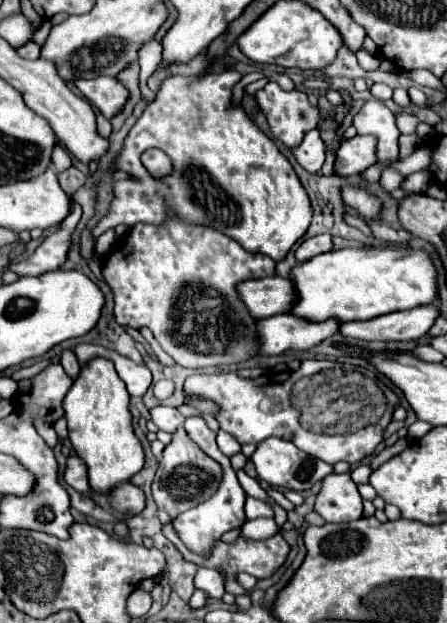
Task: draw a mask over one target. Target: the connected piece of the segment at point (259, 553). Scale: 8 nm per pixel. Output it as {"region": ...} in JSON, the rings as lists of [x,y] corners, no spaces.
{"region":[[[171,523],[163,526],[162,529],[165,537],[183,553],[183,557],[185,557],[187,561],[193,561],[193,563],[197,563],[199,567],[223,569],[223,571],[227,573],[225,589],[227,589],[229,593],[233,593],[233,595],[247,593],[247,591],[235,581],[235,575],[237,575],[237,573],[249,573],[249,575],[253,575],[253,577],[257,577],[257,579],[271,577],[271,575],[285,563],[285,557],[287,557],[287,553],[289,553],[289,543],[281,537],[281,533],[277,533],[277,535],[273,535],[273,537],[265,539],[265,541],[249,541],[249,539],[239,537],[235,543],[227,544],[219,540],[214,544],[209,555],[197,555],[197,553],[189,551],[189,549],[183,545],[183,541],[179,539],[179,535],[177,535],[175,529],[173,529]]]}

